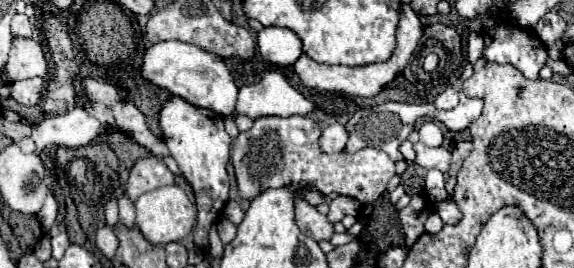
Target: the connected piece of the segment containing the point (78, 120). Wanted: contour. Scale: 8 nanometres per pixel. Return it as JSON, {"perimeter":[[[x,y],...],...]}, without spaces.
{"perimeter":[[[74,107],[64,115],[46,117],[40,125],[32,127],[32,139],[38,151],[46,145],[62,145],[62,147],[84,147],[96,141],[104,133],[104,125],[86,113],[84,107]]]}

